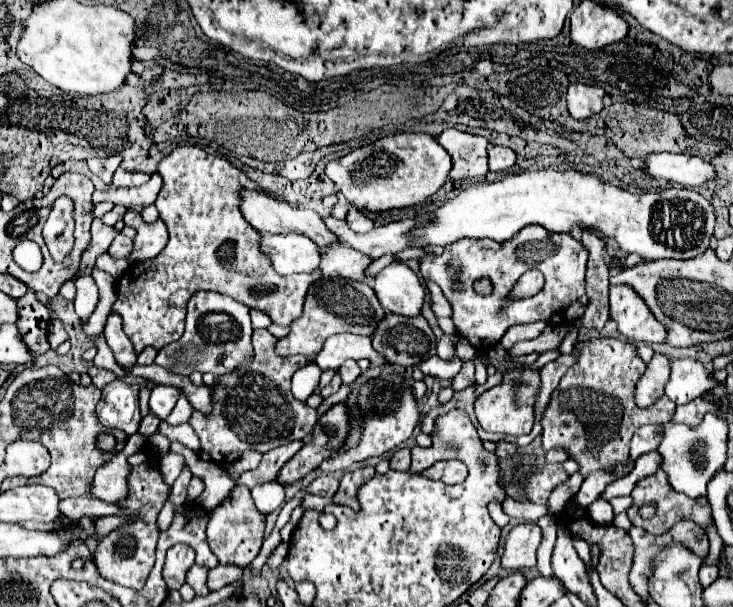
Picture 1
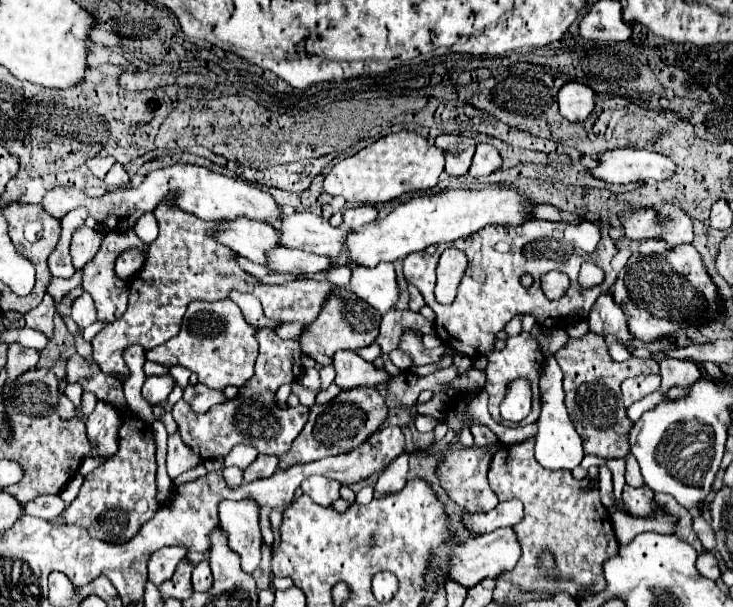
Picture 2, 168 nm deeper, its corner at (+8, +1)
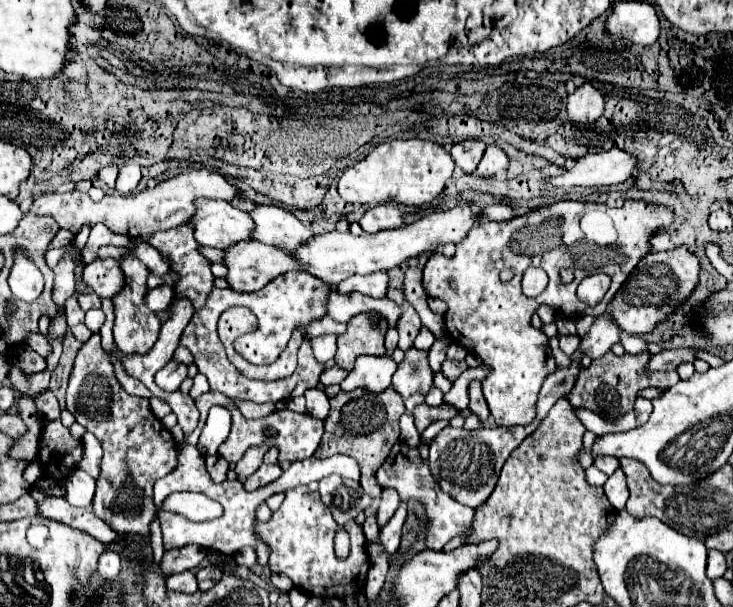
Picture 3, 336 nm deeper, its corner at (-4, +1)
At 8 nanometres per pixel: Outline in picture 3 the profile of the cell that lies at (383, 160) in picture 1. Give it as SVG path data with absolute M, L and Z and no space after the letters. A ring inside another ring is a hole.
M396 139L378 145L366 159L346 169L338 181L338 193L346 203L352 205L382 205L390 201L420 207L434 201L442 193L446 181L452 177L452 171L454 161L444 147L420 139Z

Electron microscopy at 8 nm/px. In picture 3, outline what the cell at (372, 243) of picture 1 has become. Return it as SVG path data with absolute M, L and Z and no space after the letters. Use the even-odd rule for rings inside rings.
M256 205L250 211L250 217L254 221L250 237L284 251L294 251L314 235L308 225L276 205Z

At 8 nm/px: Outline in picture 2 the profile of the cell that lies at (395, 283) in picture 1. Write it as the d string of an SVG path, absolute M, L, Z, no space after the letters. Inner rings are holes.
M378 263L376 267L354 269L350 289L382 315L392 311L400 297L400 287L392 263Z

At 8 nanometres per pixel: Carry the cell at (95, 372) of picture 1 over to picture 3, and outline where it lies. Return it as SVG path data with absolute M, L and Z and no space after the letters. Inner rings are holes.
M98 333L92 335L80 347L80 351L76 355L76 363L74 363L68 393L66 393L66 407L70 413L74 411L76 423L80 423L86 431L92 431L96 435L96 439L100 441L100 445L104 449L102 471L100 471L100 479L96 481L96 495L92 501L94 513L100 519L104 519L104 523L108 523L118 535L132 533L132 535L148 537L150 523L156 517L156 507L152 501L152 487L154 487L156 479L168 475L168 471L172 471L172 467L176 467L178 443L174 441L172 433L154 417L154 413L150 411L148 399L136 399L120 387L120 383L114 375L110 355L102 349Z

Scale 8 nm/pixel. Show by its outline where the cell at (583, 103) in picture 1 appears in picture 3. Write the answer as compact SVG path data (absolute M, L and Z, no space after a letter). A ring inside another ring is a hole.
M590 83L568 95L568 117L576 123L594 123L604 113L604 97Z

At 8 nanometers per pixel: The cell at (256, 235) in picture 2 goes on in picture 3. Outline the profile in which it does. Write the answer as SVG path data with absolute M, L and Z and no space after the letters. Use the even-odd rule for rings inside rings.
M200 199L196 215L188 221L194 227L194 237L204 247L230 247L238 241L250 239L252 219L246 211L230 207L228 201Z

